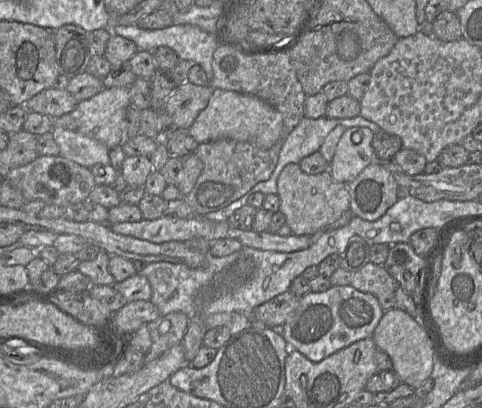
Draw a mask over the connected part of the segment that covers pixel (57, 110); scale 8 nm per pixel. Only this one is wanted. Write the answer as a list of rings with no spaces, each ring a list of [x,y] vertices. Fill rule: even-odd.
[[[54,87],[45,89],[28,100],[25,104],[27,111],[47,115],[52,119],[71,113],[78,101],[68,92]]]

